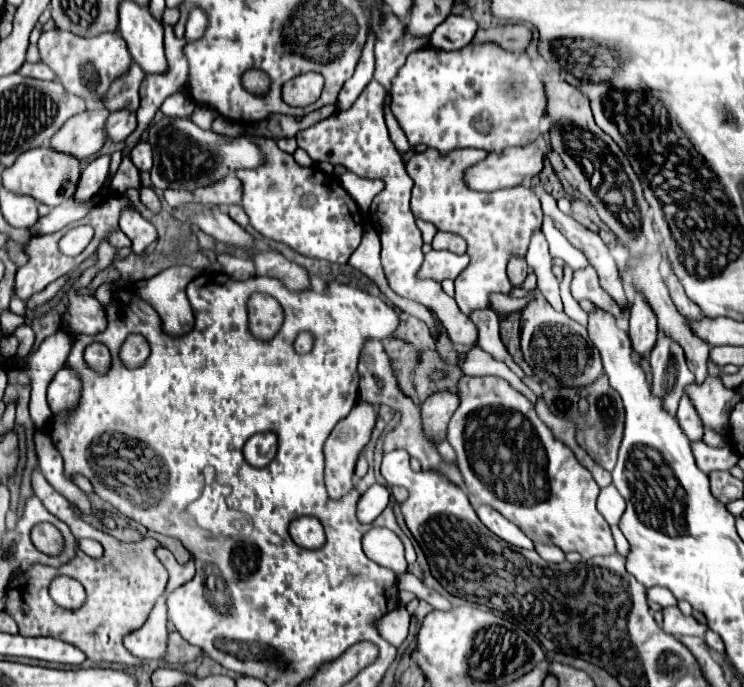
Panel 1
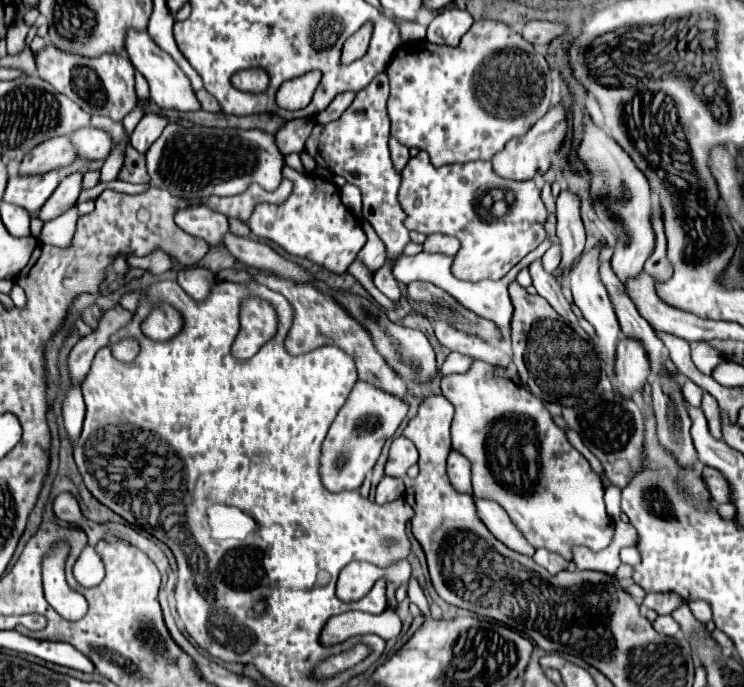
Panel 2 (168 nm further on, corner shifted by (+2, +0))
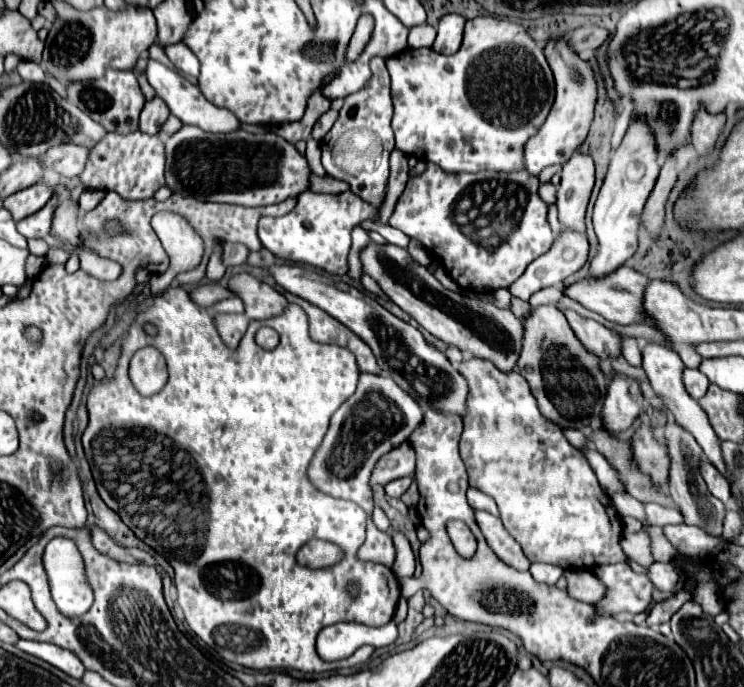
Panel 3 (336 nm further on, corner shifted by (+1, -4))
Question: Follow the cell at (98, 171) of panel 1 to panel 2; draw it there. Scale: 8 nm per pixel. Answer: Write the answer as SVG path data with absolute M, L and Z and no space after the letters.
M70 174L66 176L56 192L52 192L52 196L48 198L48 204L44 204L44 208L40 208L40 212L36 214L42 222L48 222L60 214L64 214L70 206L74 206L74 202L80 196L80 182L82 182L82 174Z

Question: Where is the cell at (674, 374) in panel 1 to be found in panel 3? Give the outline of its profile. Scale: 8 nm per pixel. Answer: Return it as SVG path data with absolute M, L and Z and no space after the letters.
M667 416L667 424L665 424L665 446L667 446L667 454L669 454L669 480L667 480L667 490L671 494L671 498L675 500L675 504L679 506L685 524L695 524L699 528L703 528L709 534L717 534L721 536L721 528L723 528L723 518L725 518L725 506L711 496L711 492L705 486L705 480L699 474L699 466L705 460L705 454L701 450L701 446L695 442L695 438L683 428L679 426L673 416Z

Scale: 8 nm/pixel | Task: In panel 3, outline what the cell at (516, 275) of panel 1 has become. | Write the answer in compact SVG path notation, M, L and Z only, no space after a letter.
M539 306L531 308L531 312L523 320L523 348L517 360L517 372L527 380L531 394L535 396L541 412L545 418L553 420L559 426L571 426L571 428L585 428L599 420L601 408L607 396L607 378L601 370L599 356L591 354L579 338L571 332L571 326L567 324L565 316L553 306Z

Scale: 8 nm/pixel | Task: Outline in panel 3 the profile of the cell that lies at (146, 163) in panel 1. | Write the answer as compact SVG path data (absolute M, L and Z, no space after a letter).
M155 98L145 104L139 118L139 130L153 136L167 122L167 118L169 118L169 108L165 108L165 104L159 98Z

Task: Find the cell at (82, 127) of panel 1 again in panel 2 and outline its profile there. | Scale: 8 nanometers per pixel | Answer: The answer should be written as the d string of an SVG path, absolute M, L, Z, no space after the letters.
M58 136L52 140L46 140L44 144L36 146L24 160L18 164L18 174L46 174L50 170L64 168L72 164L76 158L76 150L68 136Z

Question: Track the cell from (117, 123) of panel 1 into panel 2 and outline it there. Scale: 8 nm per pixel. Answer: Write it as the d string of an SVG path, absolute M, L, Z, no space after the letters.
M80 128L72 134L72 144L76 148L78 158L86 160L104 160L110 154L112 140L104 130L98 128Z

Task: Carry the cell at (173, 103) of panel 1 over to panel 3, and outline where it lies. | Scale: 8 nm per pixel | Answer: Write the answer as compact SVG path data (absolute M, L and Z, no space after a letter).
M149 60L147 62L147 80L149 84L155 88L155 94L169 106L171 114L175 114L183 124L193 124L199 126L205 132L231 132L239 128L239 120L233 116L233 112L229 112L227 108L219 108L215 104L211 104L197 86L193 86L189 80L185 80L179 72L167 68L165 64L157 62L157 60Z

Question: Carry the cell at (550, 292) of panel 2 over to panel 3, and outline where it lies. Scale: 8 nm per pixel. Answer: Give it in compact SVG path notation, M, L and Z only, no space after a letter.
M561 310L569 322L569 326L573 328L575 336L581 340L581 344L585 344L585 348L589 348L589 352L601 356L601 360L609 360L613 356L617 356L619 350L619 336L613 334L611 330L607 330L605 326L601 326L595 320L587 320L581 318L577 312L573 310Z

